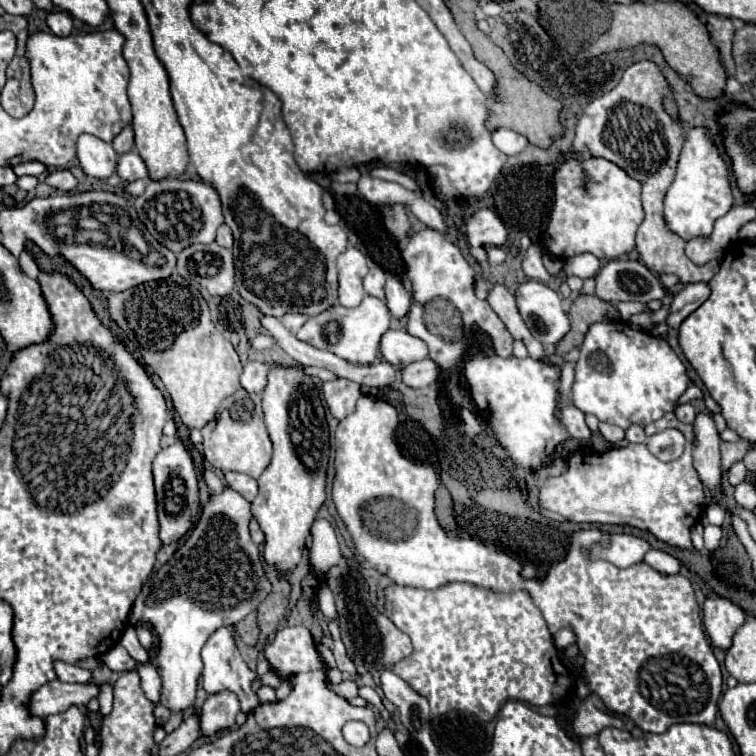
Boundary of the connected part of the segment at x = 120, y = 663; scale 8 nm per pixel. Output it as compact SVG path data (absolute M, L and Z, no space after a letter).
M113 646L107 654L101 656L101 662L113 670L113 672L125 672L125 670L131 670L131 668L137 668L139 664L125 652L123 646Z

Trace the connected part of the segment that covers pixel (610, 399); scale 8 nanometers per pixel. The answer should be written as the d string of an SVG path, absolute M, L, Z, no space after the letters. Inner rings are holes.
M601 322L591 326L587 332L581 356L575 364L575 382L573 382L573 404L585 412L597 416L601 422L609 422L621 428L629 428L631 424L647 426L667 412L675 408L675 402L687 390L687 370L679 356L671 350L667 340L659 336L651 336L643 330L633 330L629 324L623 322Z

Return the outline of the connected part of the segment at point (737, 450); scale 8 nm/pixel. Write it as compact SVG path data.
M739 440L739 442L721 442L721 470L723 474L727 474L727 470L743 460L745 452L751 450L751 442L747 440Z

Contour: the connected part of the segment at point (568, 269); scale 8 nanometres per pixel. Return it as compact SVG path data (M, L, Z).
M579 254L575 258L567 258L563 262L565 276L579 276L579 278L593 278L601 268L601 262L593 254Z

